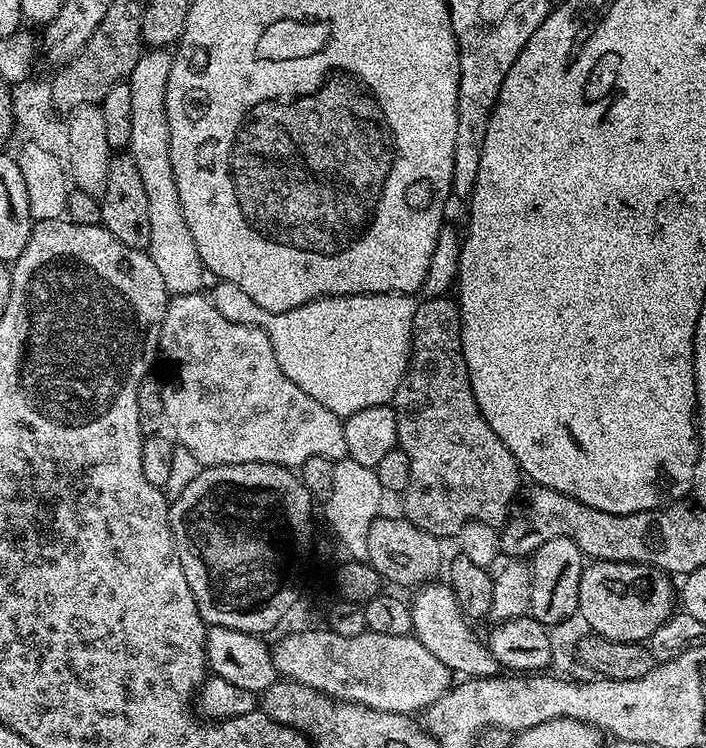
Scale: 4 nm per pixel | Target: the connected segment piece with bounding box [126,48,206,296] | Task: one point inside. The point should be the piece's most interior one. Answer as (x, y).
(171, 249)

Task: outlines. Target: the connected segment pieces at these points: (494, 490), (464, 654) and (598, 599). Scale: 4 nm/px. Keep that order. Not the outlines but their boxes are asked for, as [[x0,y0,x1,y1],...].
[[390,295,522,538],[410,583,501,678],[577,561,676,643]]

